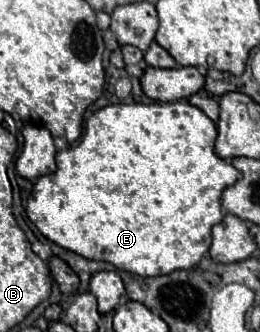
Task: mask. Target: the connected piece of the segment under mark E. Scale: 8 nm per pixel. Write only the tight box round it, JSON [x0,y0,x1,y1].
[27,100,241,276]

